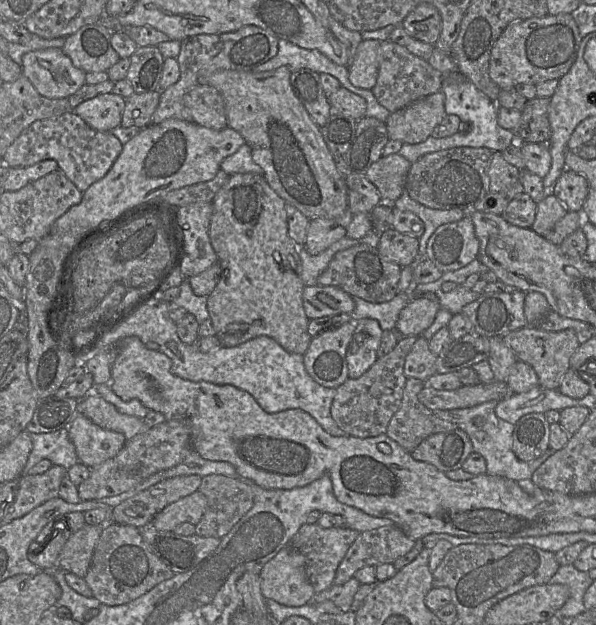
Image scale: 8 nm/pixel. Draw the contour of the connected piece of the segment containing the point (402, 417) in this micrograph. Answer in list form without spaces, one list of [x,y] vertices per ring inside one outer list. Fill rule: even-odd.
[[[407,378],[402,402],[392,416],[386,435],[408,452],[412,452],[424,439],[432,434],[457,428],[452,423],[434,415],[418,399],[425,382],[417,378]]]

